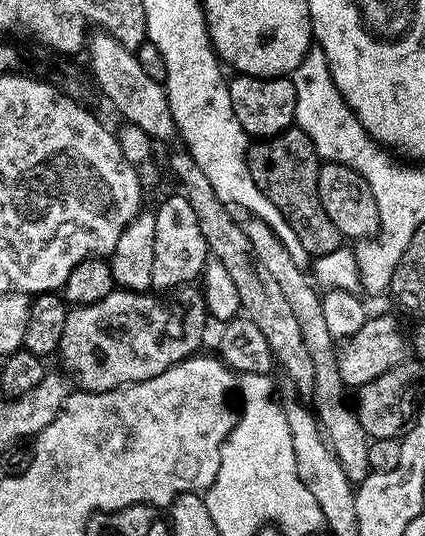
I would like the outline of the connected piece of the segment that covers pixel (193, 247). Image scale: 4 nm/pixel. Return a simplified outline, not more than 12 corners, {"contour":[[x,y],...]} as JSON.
{"contour":[[182,194],[155,209],[152,288],[167,294],[204,275],[198,214]]}

